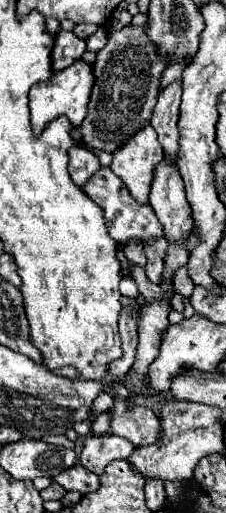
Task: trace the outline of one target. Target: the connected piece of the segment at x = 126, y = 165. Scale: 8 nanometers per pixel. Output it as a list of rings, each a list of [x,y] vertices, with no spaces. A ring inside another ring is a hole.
[[[148,121],[144,123],[142,131],[138,131],[126,145],[114,151],[110,169],[124,181],[130,195],[138,203],[148,203],[154,167],[162,161],[162,157],[164,153],[158,143],[158,135]]]

